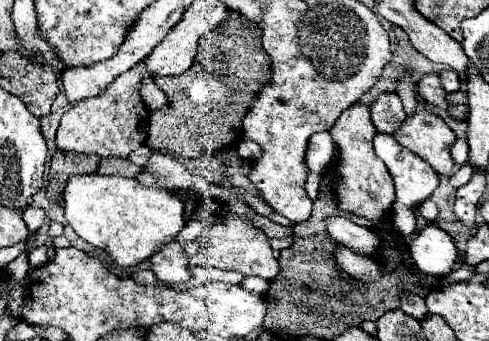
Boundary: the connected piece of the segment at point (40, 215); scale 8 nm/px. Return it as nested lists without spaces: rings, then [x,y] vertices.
[[[27,207],[27,209],[23,211],[23,221],[25,221],[25,225],[27,225],[27,239],[37,233],[37,229],[45,223],[45,219],[47,219],[47,215],[45,215],[43,209]]]

